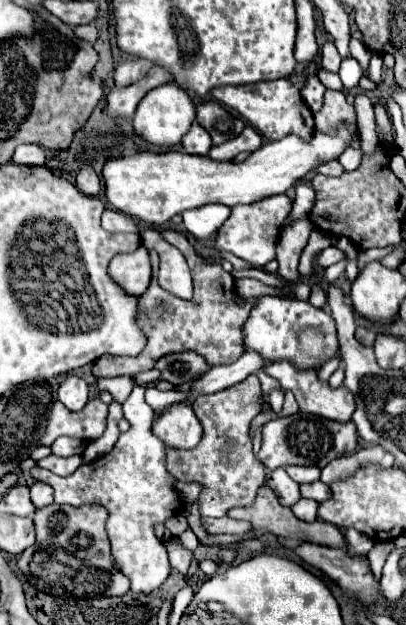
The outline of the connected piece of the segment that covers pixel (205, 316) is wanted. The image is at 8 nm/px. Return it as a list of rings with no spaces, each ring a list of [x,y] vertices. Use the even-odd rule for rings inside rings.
[[[163,230],[161,234],[173,246],[183,246],[183,256],[191,268],[193,286],[195,286],[193,298],[181,300],[159,288],[159,284],[157,284],[159,258],[157,258],[157,252],[151,250],[149,256],[151,256],[151,266],[153,266],[153,278],[151,278],[147,292],[139,298],[139,312],[137,312],[137,324],[147,336],[147,346],[137,356],[109,356],[109,354],[101,356],[91,366],[91,372],[97,378],[101,378],[101,376],[135,376],[139,372],[151,370],[153,364],[159,360],[159,356],[165,356],[169,352],[195,350],[211,366],[233,364],[245,352],[245,348],[241,348],[241,324],[243,324],[245,316],[249,316],[249,304],[253,304],[253,300],[249,298],[243,304],[239,304],[235,298],[233,276],[229,272],[225,272],[219,262],[199,256],[195,252],[193,244],[183,234],[179,234],[175,230]]]

